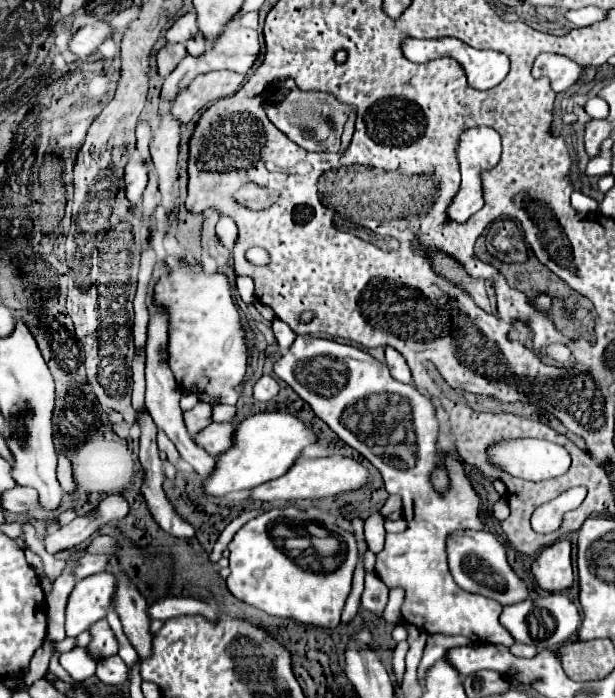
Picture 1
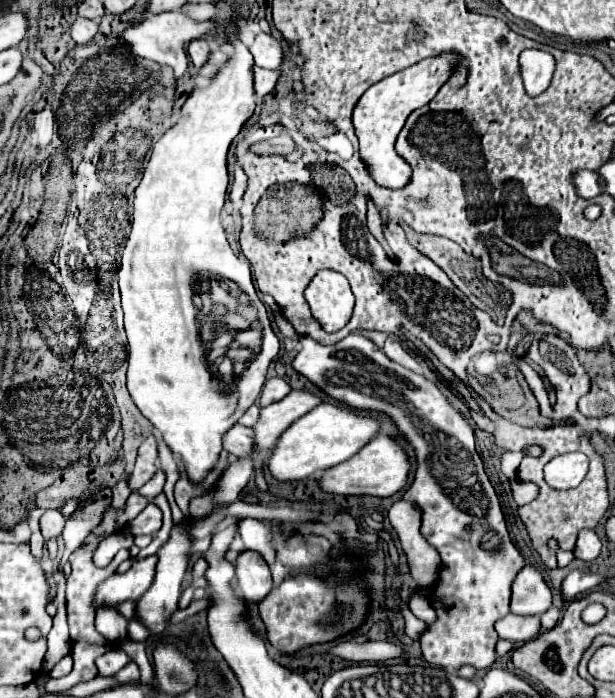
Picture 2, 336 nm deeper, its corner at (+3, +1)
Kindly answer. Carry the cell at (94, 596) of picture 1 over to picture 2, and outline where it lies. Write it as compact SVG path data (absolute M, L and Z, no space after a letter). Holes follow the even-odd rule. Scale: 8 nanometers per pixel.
M148 556L134 562L132 568L124 574L114 572L96 588L92 606L96 606L96 610L114 608L126 600L138 600L140 594L144 594L144 590L148 590L152 584L154 566L156 566L156 556Z

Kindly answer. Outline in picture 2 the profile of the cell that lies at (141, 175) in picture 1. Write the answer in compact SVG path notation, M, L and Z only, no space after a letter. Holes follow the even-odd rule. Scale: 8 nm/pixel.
M260 32L254 40L254 44L250 46L250 52L254 56L256 66L262 68L270 68L270 70L278 70L280 62L282 62L282 48L278 44L278 40L270 34Z

